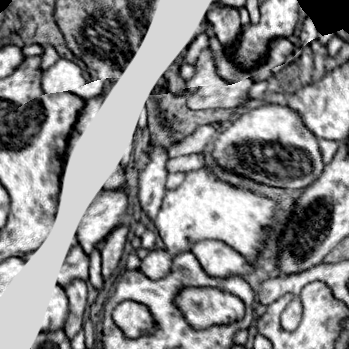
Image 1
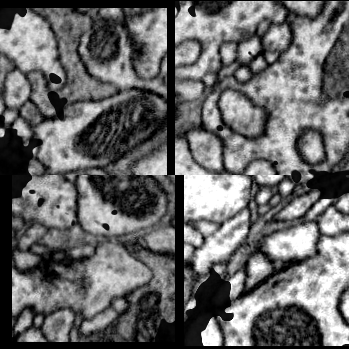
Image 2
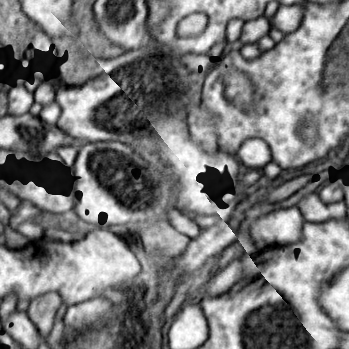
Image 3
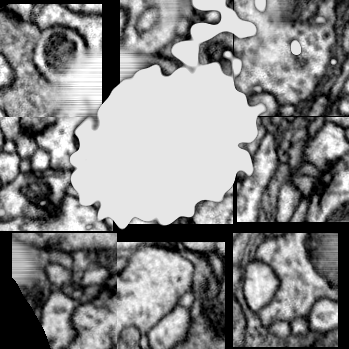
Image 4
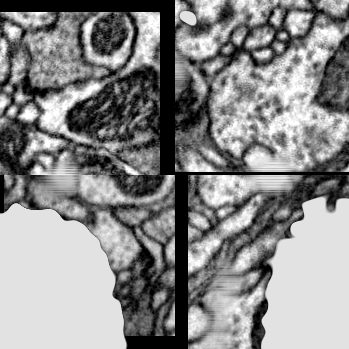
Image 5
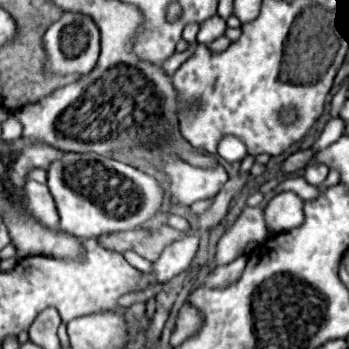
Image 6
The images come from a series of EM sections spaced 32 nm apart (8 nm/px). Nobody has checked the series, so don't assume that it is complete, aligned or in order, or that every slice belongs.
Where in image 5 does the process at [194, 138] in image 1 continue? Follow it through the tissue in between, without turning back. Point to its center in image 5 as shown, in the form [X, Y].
[168, 222]

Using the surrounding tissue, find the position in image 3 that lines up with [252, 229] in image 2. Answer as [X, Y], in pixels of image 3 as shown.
[234, 209]

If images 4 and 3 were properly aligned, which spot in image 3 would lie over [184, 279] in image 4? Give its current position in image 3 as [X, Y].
[127, 278]

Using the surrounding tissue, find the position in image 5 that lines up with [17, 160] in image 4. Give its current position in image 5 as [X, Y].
[9, 103]

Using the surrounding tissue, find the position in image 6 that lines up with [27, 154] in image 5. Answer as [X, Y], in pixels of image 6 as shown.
[17, 172]

